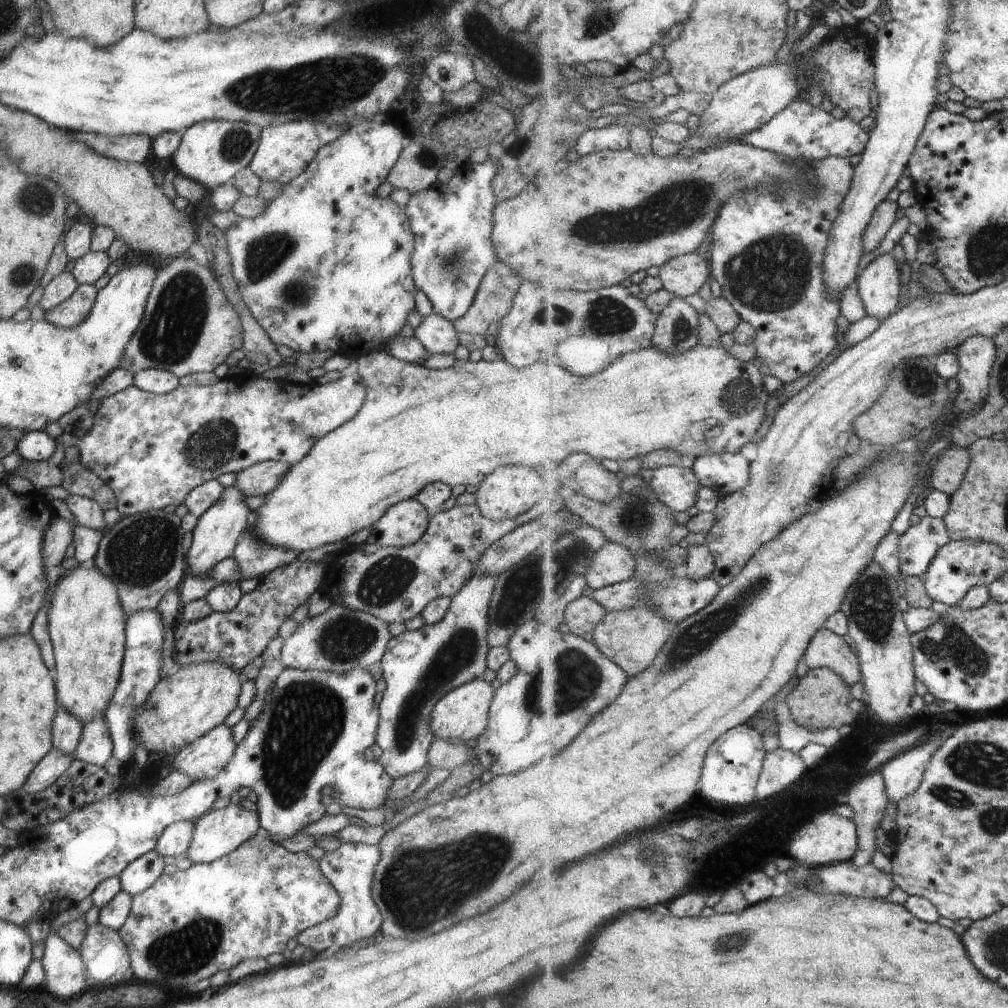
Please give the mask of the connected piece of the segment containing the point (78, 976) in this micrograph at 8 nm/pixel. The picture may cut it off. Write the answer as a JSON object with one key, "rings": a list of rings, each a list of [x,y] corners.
{"rings":[[[53,931],[44,942],[40,959],[45,973],[42,987],[55,998],[73,998],[85,989],[85,965],[79,949],[60,939]]]}

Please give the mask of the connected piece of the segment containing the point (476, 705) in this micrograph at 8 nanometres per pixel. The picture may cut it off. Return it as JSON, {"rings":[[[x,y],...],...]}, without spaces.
{"rings":[[[483,679],[467,681],[444,694],[430,712],[429,726],[433,736],[458,742],[476,739],[487,724],[488,708],[493,695],[490,683]]]}

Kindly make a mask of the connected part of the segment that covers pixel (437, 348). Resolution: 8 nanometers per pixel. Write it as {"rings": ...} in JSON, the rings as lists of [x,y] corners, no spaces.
{"rings":[[[431,312],[422,317],[421,322],[414,328],[413,336],[430,355],[453,354],[458,345],[456,333],[451,321]]]}

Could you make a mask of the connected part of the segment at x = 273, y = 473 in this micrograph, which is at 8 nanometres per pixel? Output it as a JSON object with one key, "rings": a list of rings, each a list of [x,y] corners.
{"rings":[[[261,461],[236,474],[235,482],[237,490],[244,496],[266,495],[283,478],[291,465],[281,461]]]}

